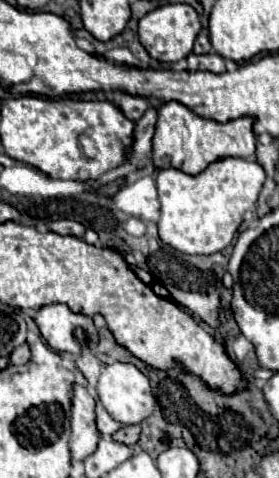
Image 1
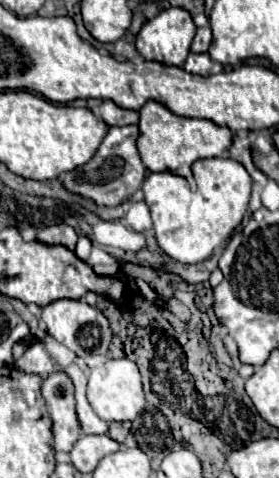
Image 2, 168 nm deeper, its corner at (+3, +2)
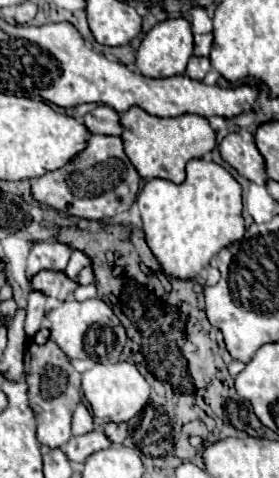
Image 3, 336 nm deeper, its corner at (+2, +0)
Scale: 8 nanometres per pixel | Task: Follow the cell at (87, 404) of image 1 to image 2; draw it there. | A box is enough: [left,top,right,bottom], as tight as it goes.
[41,371,81,451]

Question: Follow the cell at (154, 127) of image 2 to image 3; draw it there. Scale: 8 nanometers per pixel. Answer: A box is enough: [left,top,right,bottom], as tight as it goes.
[122,107,216,183]

